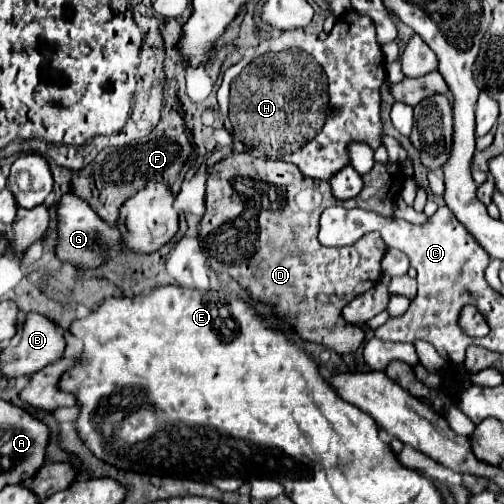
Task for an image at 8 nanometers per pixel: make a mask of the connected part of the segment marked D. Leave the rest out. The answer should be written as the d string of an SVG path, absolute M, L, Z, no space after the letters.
M232 154L220 160L208 174L206 186L206 216L200 222L200 240L214 272L230 274L254 300L272 304L276 314L296 328L296 332L310 342L324 344L336 354L356 354L364 342L364 330L346 322L340 314L342 308L356 296L376 286L382 278L380 260L386 252L382 236L370 232L356 244L346 248L326 248L318 242L318 218L328 206L364 208L386 218L394 218L392 202L402 190L402 170L398 164L376 164L370 174L364 174L364 190L350 200L322 196L322 182L306 178L294 164L280 160L254 158L250 154Z

